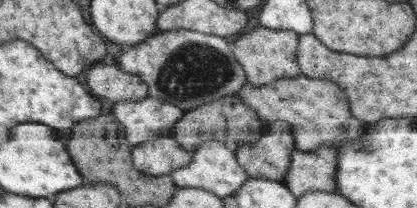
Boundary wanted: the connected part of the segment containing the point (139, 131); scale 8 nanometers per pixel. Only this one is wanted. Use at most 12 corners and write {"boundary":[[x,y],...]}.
{"boundary":[[151,96],[115,102],[132,148],[173,136],[184,112]]}

